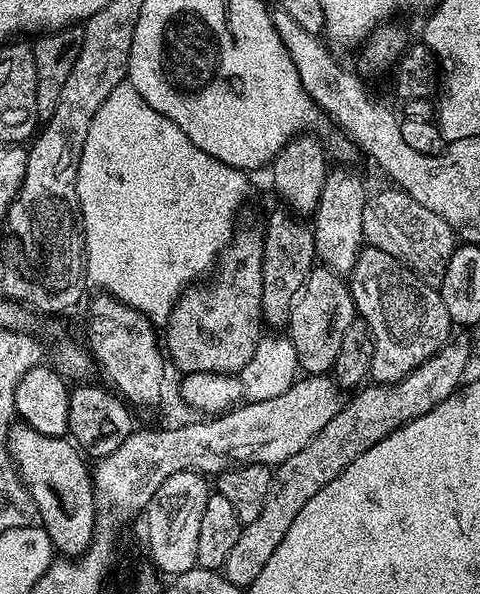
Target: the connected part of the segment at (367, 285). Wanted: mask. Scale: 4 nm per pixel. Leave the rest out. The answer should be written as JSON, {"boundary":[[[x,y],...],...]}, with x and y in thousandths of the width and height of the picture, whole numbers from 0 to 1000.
{"boundary":[[[771,412],[754,414],[748,433],[740,439],[735,455],[727,458],[723,465],[723,475],[727,478],[727,492],[735,497],[735,522],[748,532],[752,539],[765,547],[765,554],[773,561],[777,569],[777,599],[773,601],[773,614],[769,616],[769,630],[779,646],[788,645],[829,645],[840,635],[848,635],[848,628],[856,628],[869,620],[881,608],[890,608],[898,599],[908,594],[925,577],[938,569],[935,556],[940,556],[940,545],[935,540],[935,529],[931,527],[931,513],[923,513],[923,500],[917,488],[908,481],[902,483],[888,473],[875,461],[860,455],[854,448],[846,448],[833,438],[810,429],[810,426],[794,424],[790,418],[775,416]]]}

